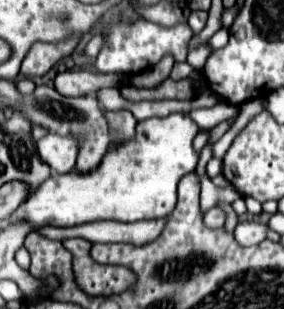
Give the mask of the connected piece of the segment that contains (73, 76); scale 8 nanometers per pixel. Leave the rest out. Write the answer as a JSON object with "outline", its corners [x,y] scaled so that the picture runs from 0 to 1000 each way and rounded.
{"outline":[[[225,227],[197,246],[190,285],[218,311],[310,311],[352,285],[423,278],[430,246],[408,239],[338,239],[310,227]]]}

